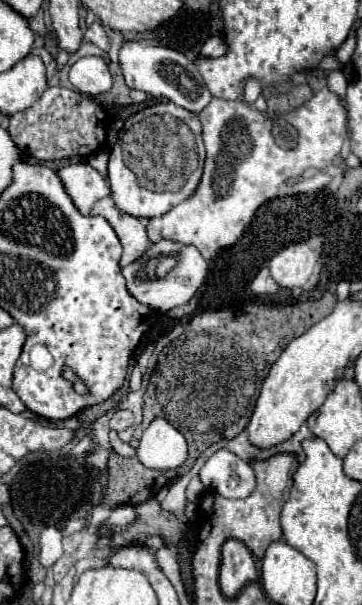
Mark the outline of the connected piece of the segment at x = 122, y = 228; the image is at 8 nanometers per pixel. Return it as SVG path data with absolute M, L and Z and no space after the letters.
M104 197L104 199L96 201L90 215L104 217L112 225L112 229L116 231L116 235L118 235L122 247L124 247L124 253L122 253L122 259L120 259L122 267L136 261L148 249L150 239L146 235L144 225L136 217L120 213L110 197Z

